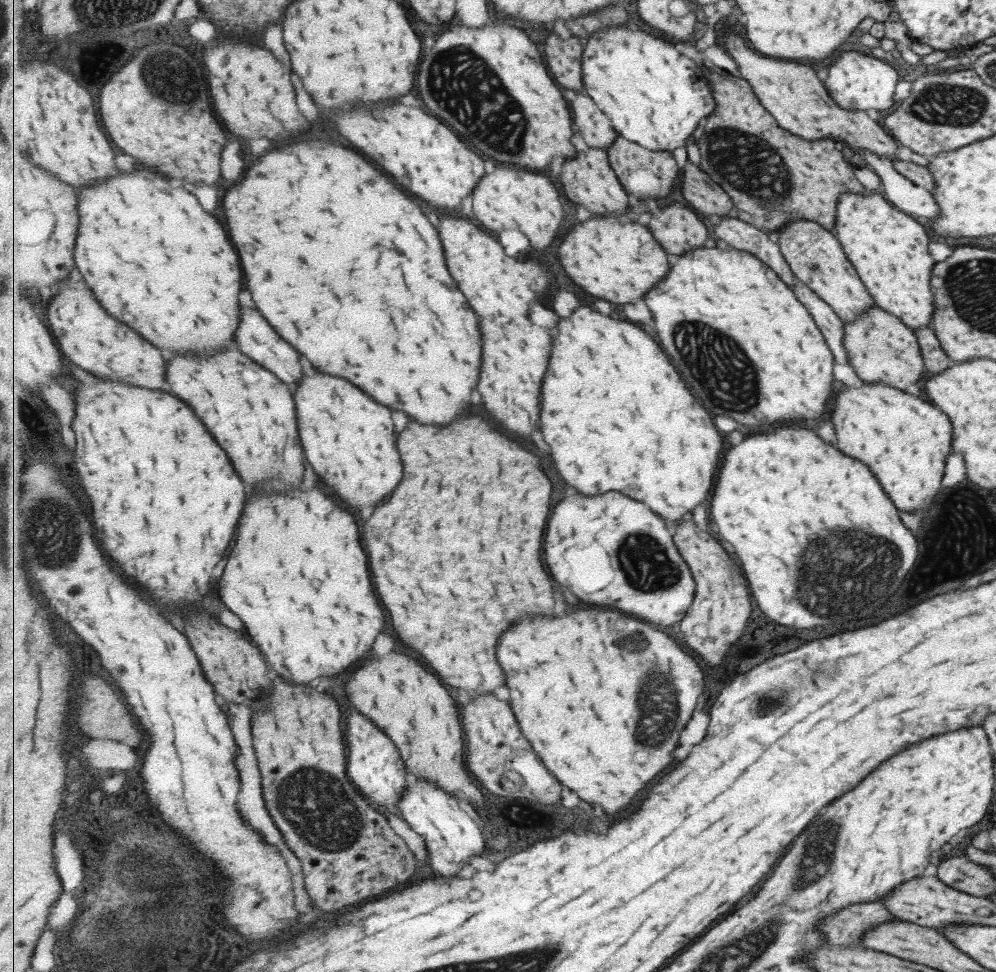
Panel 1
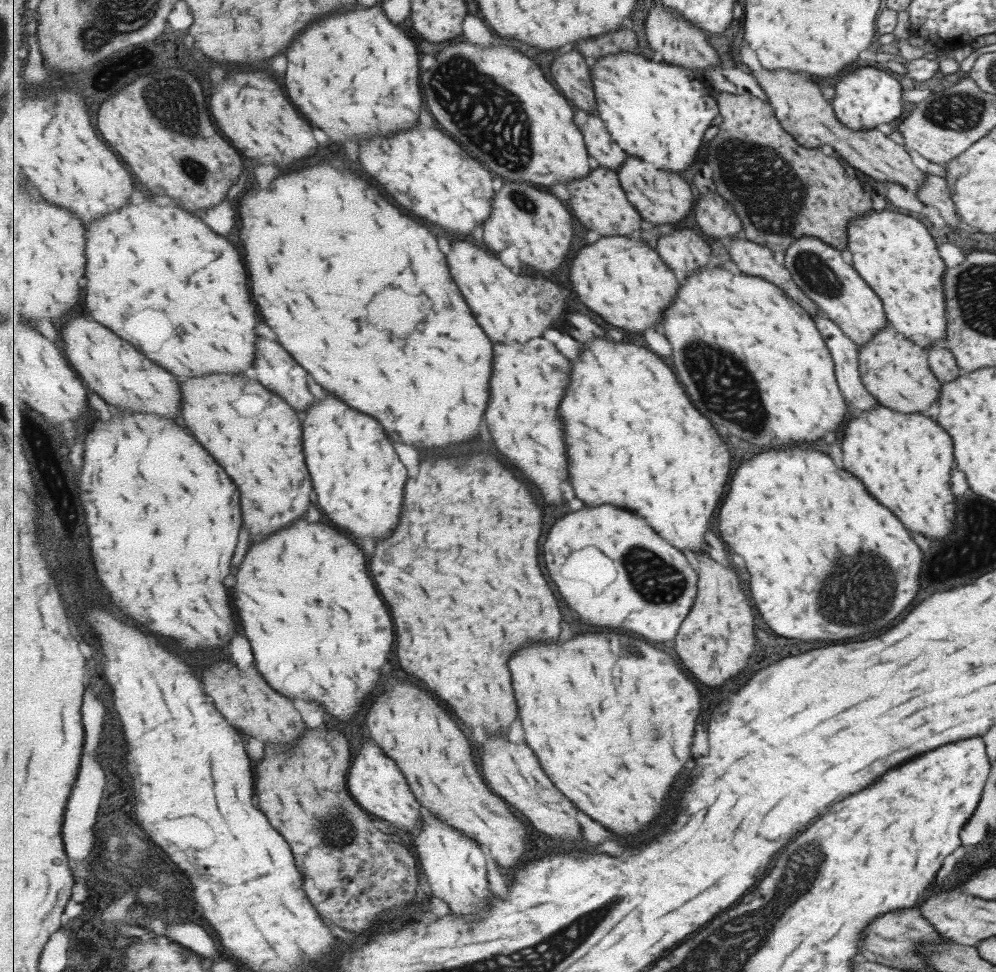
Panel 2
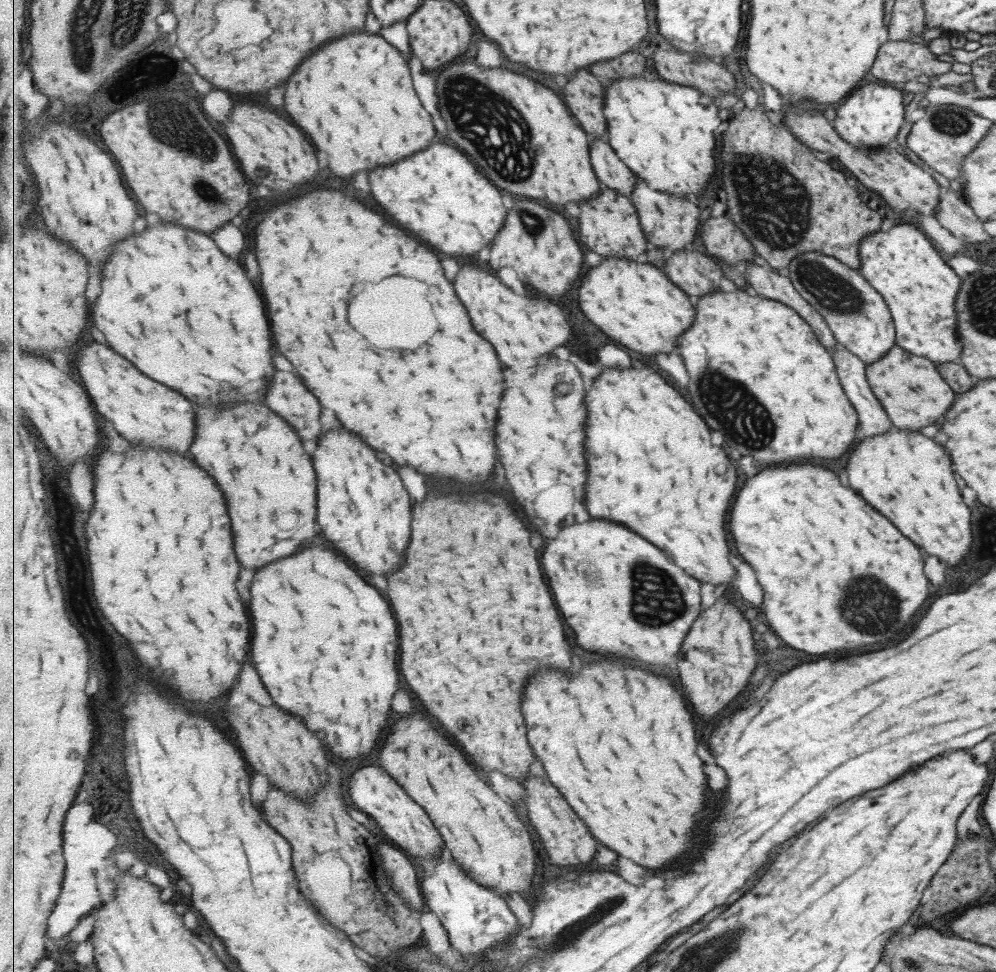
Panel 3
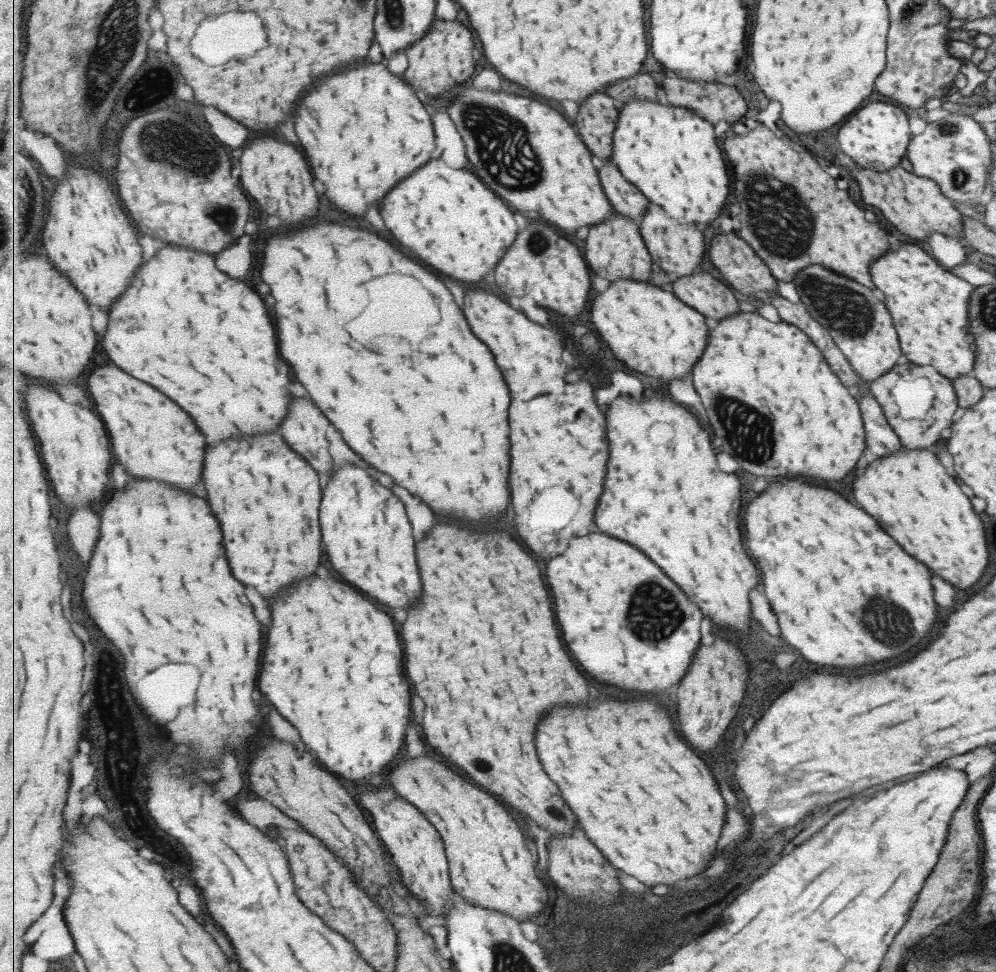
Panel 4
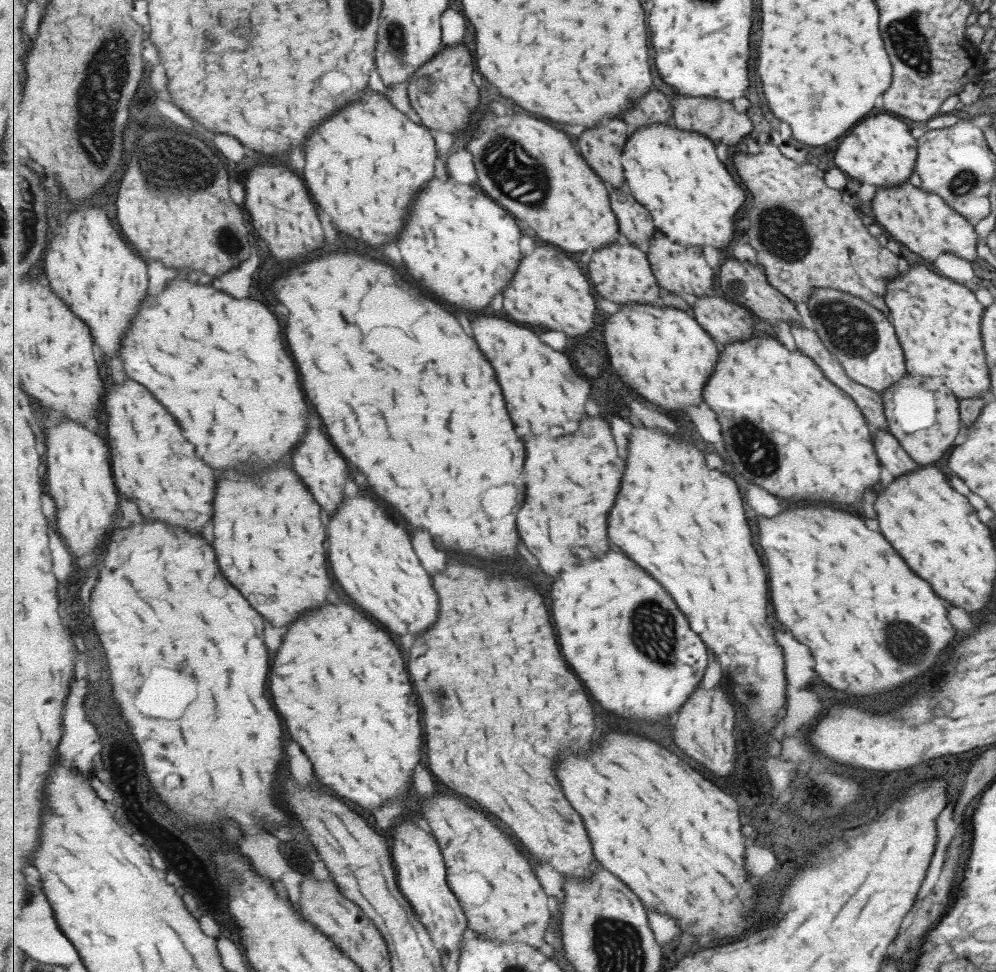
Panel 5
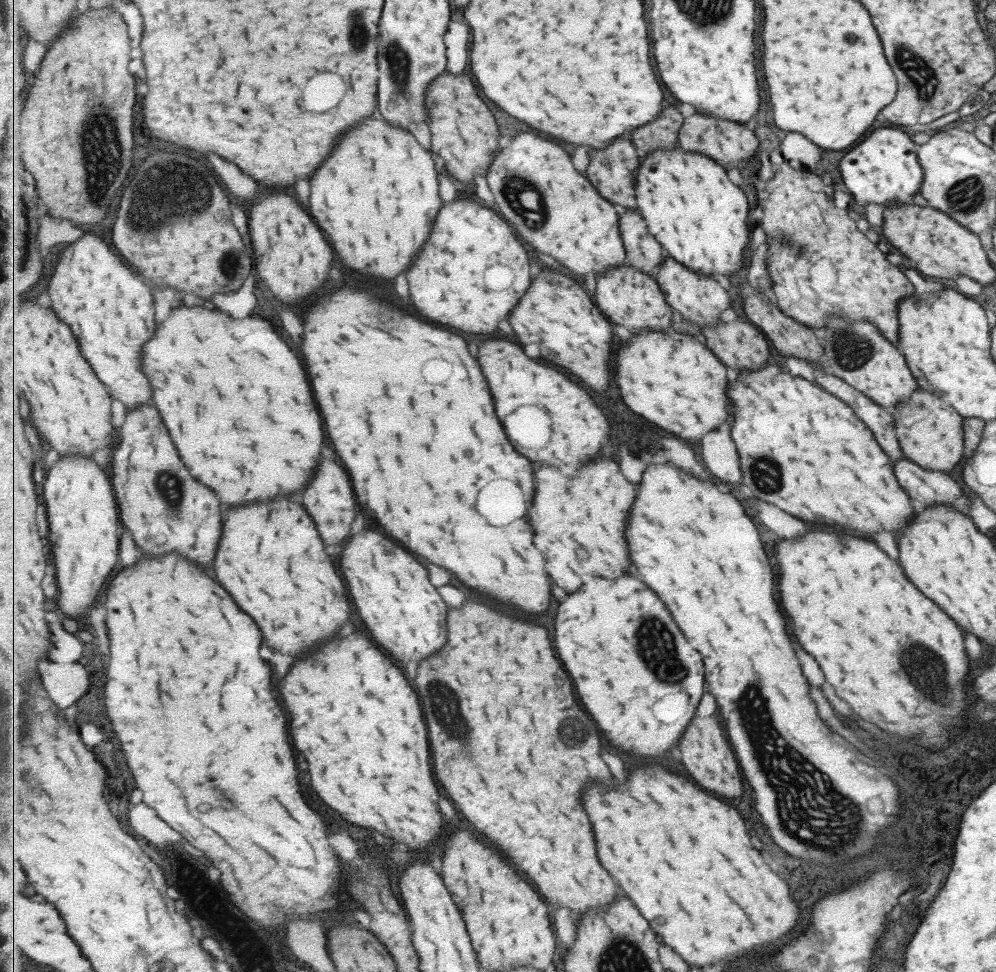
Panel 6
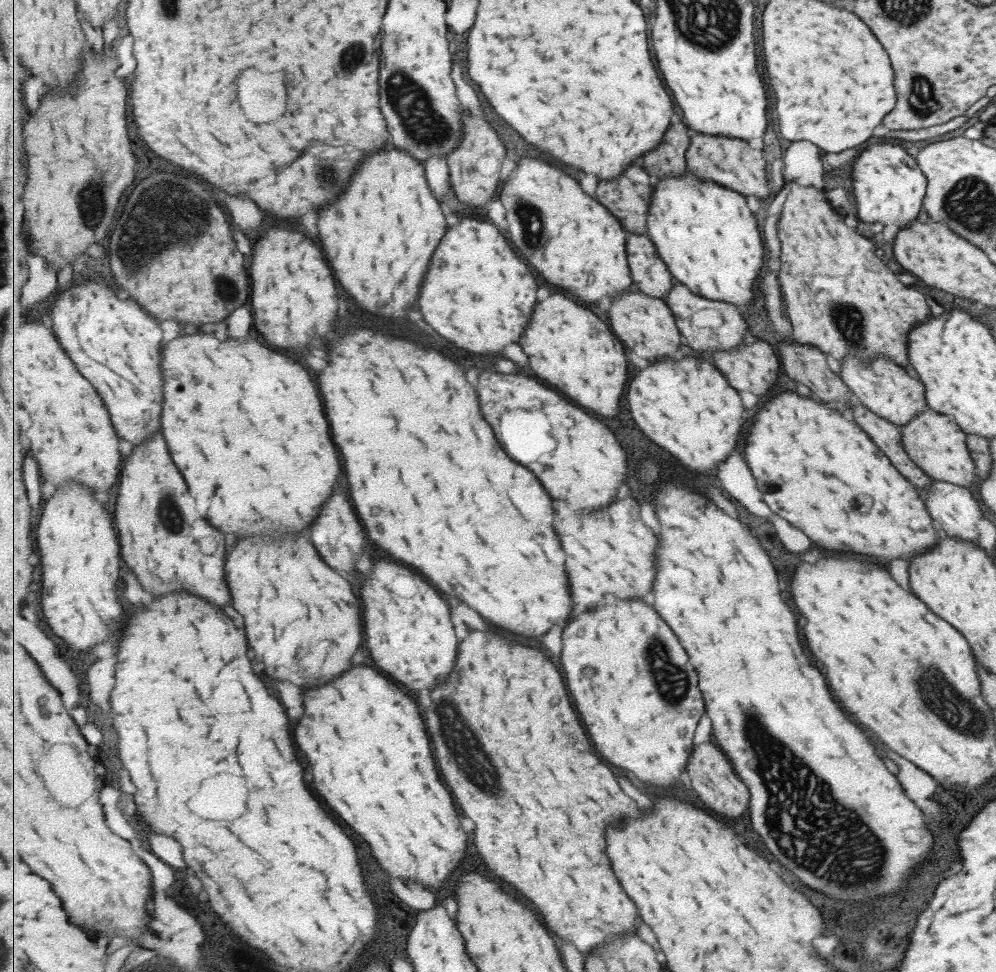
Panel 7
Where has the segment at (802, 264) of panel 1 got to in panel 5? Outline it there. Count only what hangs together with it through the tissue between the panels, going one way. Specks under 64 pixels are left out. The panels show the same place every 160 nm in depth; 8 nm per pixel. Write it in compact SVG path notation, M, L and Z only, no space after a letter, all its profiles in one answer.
M814 288L806 306L822 345L857 384L883 392L906 375L902 348L887 315L856 296L834 288Z

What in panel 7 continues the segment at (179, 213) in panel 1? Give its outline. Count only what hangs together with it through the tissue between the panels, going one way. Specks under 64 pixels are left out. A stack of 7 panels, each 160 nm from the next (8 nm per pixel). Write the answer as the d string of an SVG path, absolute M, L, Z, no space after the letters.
M195 334L195 336L181 336L179 340L175 340L173 344L167 344L165 350L163 350L163 374L165 374L165 380L167 380L167 400L165 400L165 412L163 412L163 434L167 436L167 444L171 444L171 456L175 456L175 464L179 464L179 468L183 468L183 476L187 476L187 484L191 484L191 492L195 492L195 500L199 500L199 512L203 512L203 516L207 516L211 522L215 522L215 526L225 532L227 536L231 538L247 538L247 536L283 536L283 534L293 534L293 532L301 532L305 530L309 524L313 524L317 518L319 518L319 512L321 508L325 506L325 502L333 496L333 490L337 488L339 484L339 476L341 476L341 460L339 460L339 454L337 454L337 448L333 444L333 438L331 438L331 426L329 426L329 420L327 420L327 414L325 414L325 406L321 402L321 396L319 396L319 388L317 384L313 382L309 370L303 368L303 364L299 364L295 358L289 358L285 354L279 354L267 346L263 346L261 342L257 342L257 338L251 338L247 342L239 342L239 340L229 340L229 342L221 342L217 340L213 334Z

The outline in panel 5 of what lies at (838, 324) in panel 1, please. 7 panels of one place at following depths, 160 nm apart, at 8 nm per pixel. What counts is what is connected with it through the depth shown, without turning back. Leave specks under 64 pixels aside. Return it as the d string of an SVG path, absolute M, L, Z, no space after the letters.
M873 428L871 436L875 456L891 478L898 478L902 474L911 473L917 469L916 462L909 458L897 440L887 430Z

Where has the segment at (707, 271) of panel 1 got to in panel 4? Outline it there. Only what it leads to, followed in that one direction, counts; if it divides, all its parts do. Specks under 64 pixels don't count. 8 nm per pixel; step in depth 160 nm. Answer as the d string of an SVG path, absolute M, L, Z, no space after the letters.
M753 311L751 313L734 314L723 320L717 320L717 326L710 331L711 342L707 345L707 354L703 354L703 360L695 366L695 386L703 398L703 404L707 408L707 416L711 420L711 426L715 430L715 436L723 440L721 450L729 452L747 472L755 476L769 476L769 478L787 478L787 476L803 476L807 480L823 480L823 482L835 482L845 478L857 464L857 460L865 448L864 428L858 402L855 396L849 393L841 381L835 376L834 371L830 368L822 356L820 349L810 340L797 325L780 320L779 323L771 323Z

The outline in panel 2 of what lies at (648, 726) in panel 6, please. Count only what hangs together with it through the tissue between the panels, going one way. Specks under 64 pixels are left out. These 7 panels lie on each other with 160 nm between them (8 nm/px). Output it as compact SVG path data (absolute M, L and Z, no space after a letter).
M611 505L585 506L581 512L561 518L547 536L545 562L551 580L557 584L563 600L585 616L581 622L593 628L621 628L637 634L651 644L673 640L698 598L699 575L683 552L667 544L641 516Z

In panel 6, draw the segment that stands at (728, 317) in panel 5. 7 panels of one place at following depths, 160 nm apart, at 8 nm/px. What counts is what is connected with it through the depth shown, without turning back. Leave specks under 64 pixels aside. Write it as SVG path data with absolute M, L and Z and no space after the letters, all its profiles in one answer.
M737 320L703 328L706 345L737 372L762 368L771 358L769 338L755 324Z

